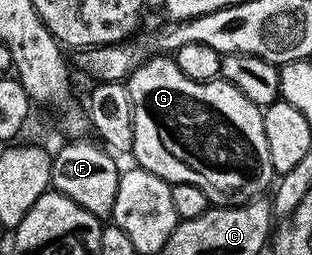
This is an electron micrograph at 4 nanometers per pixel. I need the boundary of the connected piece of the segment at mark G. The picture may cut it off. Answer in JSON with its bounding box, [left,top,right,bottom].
[126,56,274,206]

